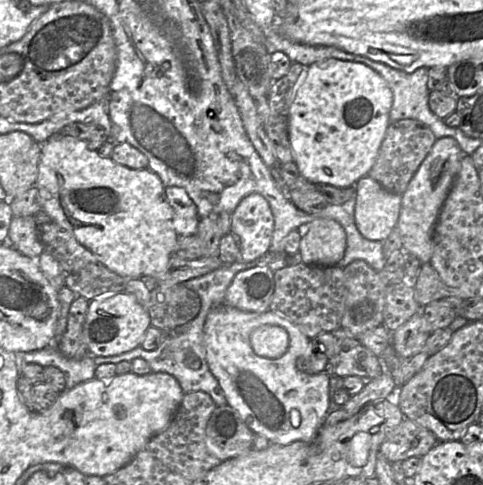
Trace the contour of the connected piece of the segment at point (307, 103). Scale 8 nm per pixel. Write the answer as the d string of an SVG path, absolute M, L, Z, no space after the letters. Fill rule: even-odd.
M332 58L307 67L288 119L289 141L300 173L315 185L354 187L376 161L392 102L387 82L363 63Z

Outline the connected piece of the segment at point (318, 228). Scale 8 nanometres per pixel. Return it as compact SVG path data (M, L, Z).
M320 218L309 223L307 232L301 237L298 258L307 265L334 266L342 258L346 249L346 233L333 219Z

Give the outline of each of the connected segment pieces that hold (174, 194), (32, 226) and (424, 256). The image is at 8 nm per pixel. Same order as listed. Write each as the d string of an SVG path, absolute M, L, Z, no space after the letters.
M170 186L165 188L167 200L174 211L174 228L179 236L197 233L200 217L195 203L184 188Z
M33 216L13 217L8 230L8 245L21 254L37 259L44 251Z
M451 137L436 139L430 152L420 164L401 197L397 229L402 238L402 249L413 254L421 264L428 263L433 254L433 234L440 211L460 169L462 152Z

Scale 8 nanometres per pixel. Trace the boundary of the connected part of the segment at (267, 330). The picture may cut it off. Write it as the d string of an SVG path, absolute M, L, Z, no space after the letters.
M261 326L252 331L250 343L257 355L274 359L286 352L289 337L286 330L280 326Z

